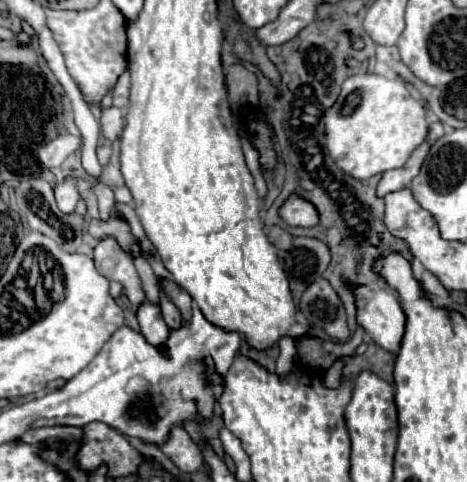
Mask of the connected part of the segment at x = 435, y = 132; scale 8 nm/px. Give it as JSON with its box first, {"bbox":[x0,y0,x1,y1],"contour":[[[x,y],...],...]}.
{"bbox":[376,123,444,197],"contour":[[[434,123],[430,125],[428,129],[428,137],[424,139],[422,145],[418,145],[412,155],[408,157],[406,165],[400,167],[400,169],[392,169],[392,171],[386,171],[382,173],[382,179],[376,187],[376,195],[378,197],[386,197],[388,193],[394,193],[394,191],[400,191],[400,189],[406,189],[410,185],[410,181],[418,175],[422,163],[424,163],[424,157],[428,153],[428,149],[432,147],[432,143],[444,135],[444,127],[440,123]]]}

